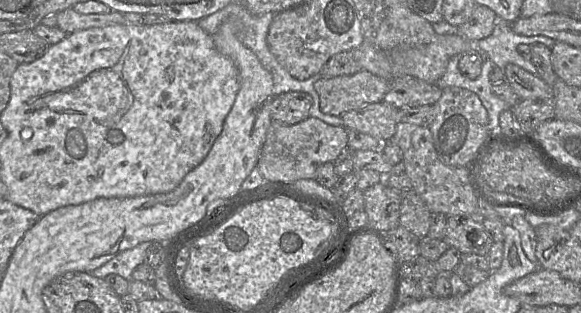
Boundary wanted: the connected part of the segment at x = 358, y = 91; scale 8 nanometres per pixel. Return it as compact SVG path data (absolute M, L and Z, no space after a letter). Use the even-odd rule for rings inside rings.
M360 70L353 75L320 77L314 87L320 97L321 111L341 117L349 111L383 101L389 81Z

